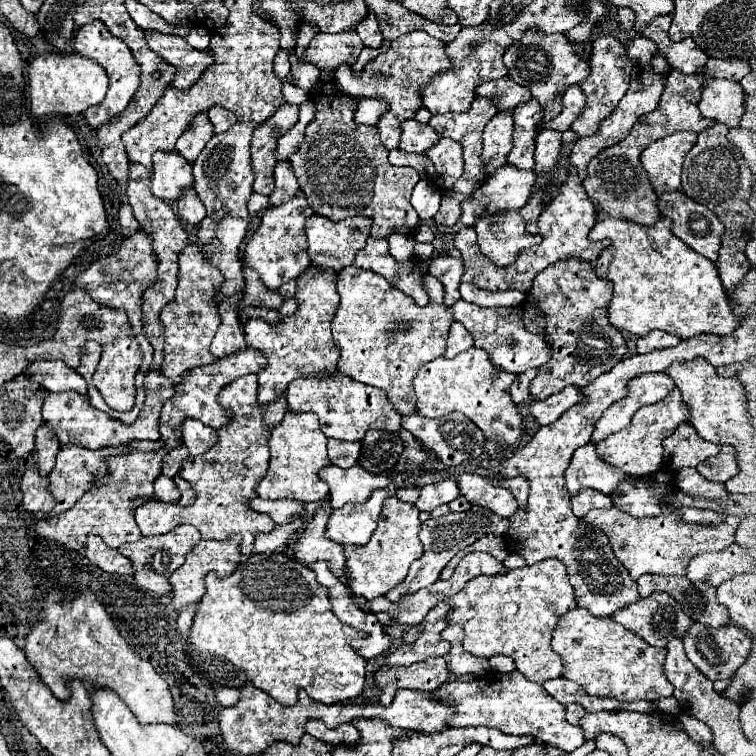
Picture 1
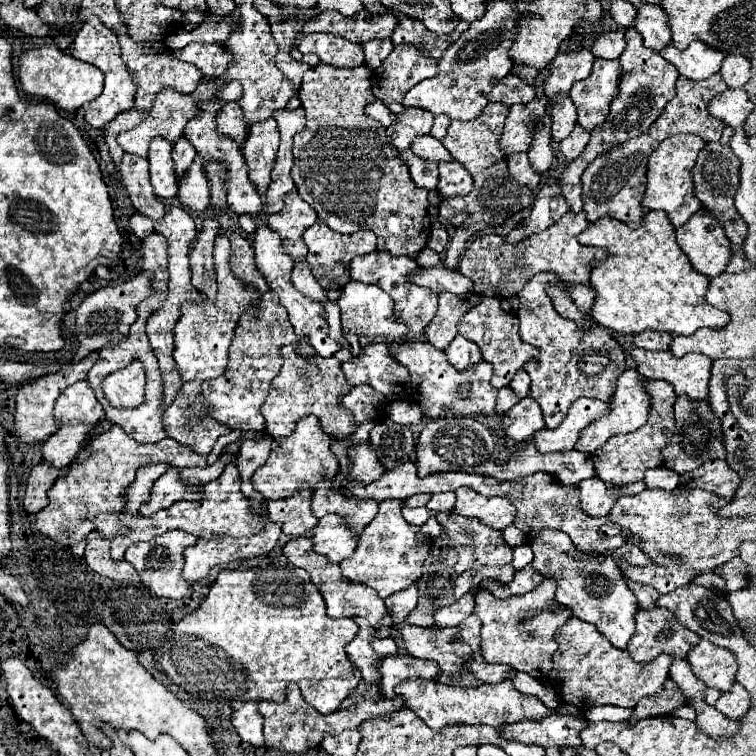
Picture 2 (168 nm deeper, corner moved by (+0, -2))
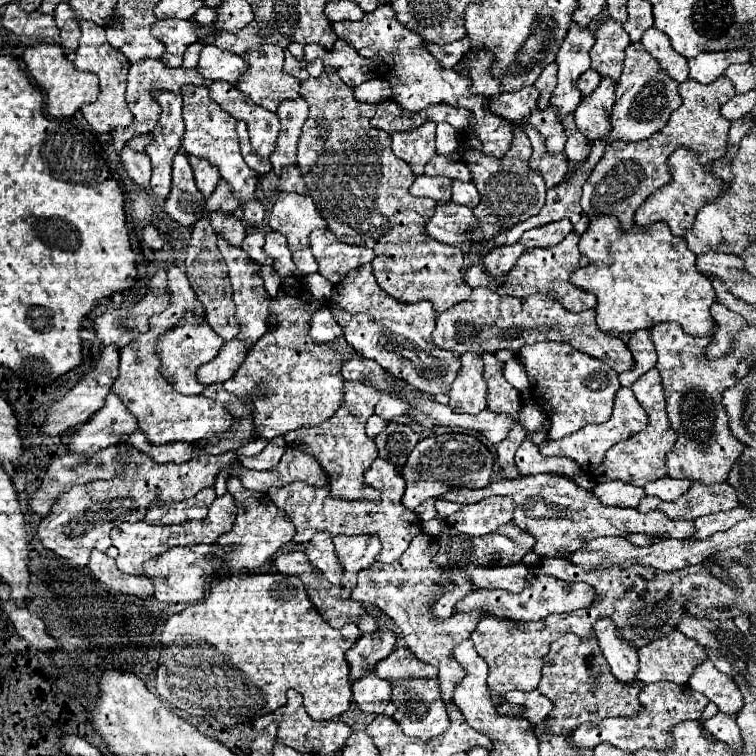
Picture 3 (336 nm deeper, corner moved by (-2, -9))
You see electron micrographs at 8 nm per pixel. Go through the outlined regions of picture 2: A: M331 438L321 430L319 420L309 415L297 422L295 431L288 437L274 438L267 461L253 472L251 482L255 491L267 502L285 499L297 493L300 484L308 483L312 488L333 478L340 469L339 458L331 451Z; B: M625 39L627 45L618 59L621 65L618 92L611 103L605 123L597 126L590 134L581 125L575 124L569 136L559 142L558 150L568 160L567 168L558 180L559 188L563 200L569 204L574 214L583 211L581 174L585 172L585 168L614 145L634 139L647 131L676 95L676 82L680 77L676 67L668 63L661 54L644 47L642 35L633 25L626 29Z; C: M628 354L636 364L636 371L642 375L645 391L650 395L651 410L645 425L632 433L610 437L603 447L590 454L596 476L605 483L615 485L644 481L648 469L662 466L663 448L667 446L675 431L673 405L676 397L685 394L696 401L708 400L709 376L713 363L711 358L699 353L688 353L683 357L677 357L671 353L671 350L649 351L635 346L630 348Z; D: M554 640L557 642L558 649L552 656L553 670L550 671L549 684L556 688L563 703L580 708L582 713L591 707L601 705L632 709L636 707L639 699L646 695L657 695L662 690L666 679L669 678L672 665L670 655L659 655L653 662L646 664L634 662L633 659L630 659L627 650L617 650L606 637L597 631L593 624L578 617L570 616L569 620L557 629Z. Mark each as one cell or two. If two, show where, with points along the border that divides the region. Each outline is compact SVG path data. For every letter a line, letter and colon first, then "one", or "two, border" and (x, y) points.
A: one
B: two, border (590, 134), (580, 154), (568, 162)
C: two, border (643, 379), (645, 377), (666, 380), (678, 395)
D: one

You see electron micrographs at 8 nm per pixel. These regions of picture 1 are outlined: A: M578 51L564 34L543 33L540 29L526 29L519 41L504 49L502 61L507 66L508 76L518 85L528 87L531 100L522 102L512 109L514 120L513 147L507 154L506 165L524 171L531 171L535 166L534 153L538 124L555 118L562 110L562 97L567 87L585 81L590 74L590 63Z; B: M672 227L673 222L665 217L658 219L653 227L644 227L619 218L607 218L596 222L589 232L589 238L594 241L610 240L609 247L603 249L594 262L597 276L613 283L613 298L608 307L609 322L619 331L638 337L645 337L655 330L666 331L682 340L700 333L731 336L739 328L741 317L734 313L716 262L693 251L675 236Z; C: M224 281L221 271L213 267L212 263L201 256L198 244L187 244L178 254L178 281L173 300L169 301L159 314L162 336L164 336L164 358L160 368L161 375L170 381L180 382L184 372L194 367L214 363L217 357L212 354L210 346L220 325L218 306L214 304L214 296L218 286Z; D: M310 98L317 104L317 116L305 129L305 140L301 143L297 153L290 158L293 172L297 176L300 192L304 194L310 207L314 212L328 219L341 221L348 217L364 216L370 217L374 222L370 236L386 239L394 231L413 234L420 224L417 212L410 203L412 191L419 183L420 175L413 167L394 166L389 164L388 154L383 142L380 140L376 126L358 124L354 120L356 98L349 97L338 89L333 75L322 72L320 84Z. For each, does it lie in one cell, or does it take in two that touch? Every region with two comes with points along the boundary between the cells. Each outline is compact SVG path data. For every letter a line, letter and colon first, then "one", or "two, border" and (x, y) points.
A: two, border (532, 98), (540, 105), (543, 112), (543, 120)
B: one
C: one
D: one

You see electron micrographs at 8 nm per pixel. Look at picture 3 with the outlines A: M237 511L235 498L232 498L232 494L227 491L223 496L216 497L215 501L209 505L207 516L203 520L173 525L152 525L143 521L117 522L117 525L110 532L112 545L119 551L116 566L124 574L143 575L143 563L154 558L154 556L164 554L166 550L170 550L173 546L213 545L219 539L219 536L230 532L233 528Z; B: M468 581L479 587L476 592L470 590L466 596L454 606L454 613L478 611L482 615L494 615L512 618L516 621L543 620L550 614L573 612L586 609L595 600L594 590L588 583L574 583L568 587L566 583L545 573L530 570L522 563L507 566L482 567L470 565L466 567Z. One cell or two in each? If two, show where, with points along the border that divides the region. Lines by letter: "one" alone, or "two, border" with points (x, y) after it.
A: one
B: two, border (531, 570), (526, 576), (525, 584), (518, 592), (511, 592), (501, 588), (480, 589)

